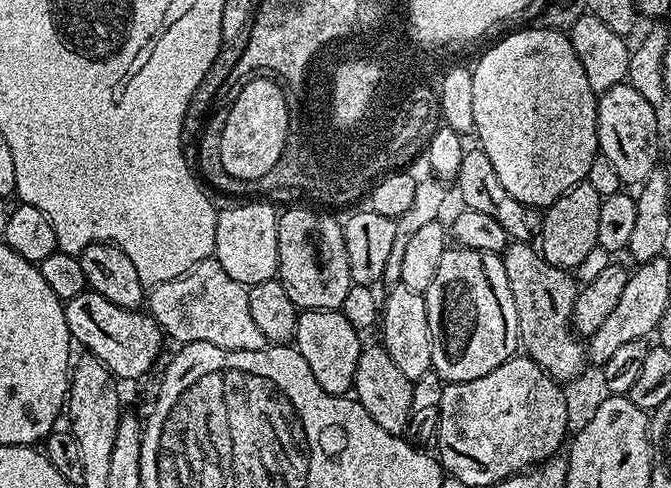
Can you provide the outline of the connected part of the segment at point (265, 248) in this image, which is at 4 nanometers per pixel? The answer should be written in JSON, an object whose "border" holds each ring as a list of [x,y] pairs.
{"border":[[[232,202],[229,208],[221,207],[216,214],[216,229],[214,230],[214,258],[234,278],[234,282],[251,286],[258,282],[277,279],[280,270],[278,258],[278,222],[277,209],[272,209],[271,203],[252,204],[256,202]]]}

